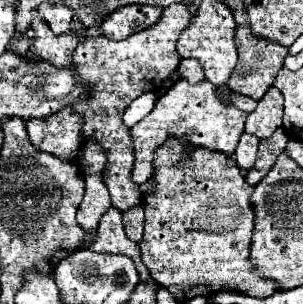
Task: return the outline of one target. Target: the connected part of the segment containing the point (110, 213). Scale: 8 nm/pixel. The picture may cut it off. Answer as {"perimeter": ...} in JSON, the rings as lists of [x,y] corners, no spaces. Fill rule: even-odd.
{"perimeter":[[[111,207],[102,217],[97,229],[96,239],[88,247],[89,250],[97,253],[122,253],[128,255],[140,275],[140,281],[150,279],[150,271],[140,261],[140,247],[138,243],[130,241],[122,229],[122,213]],[[112,247],[112,249],[110,249]]]}

